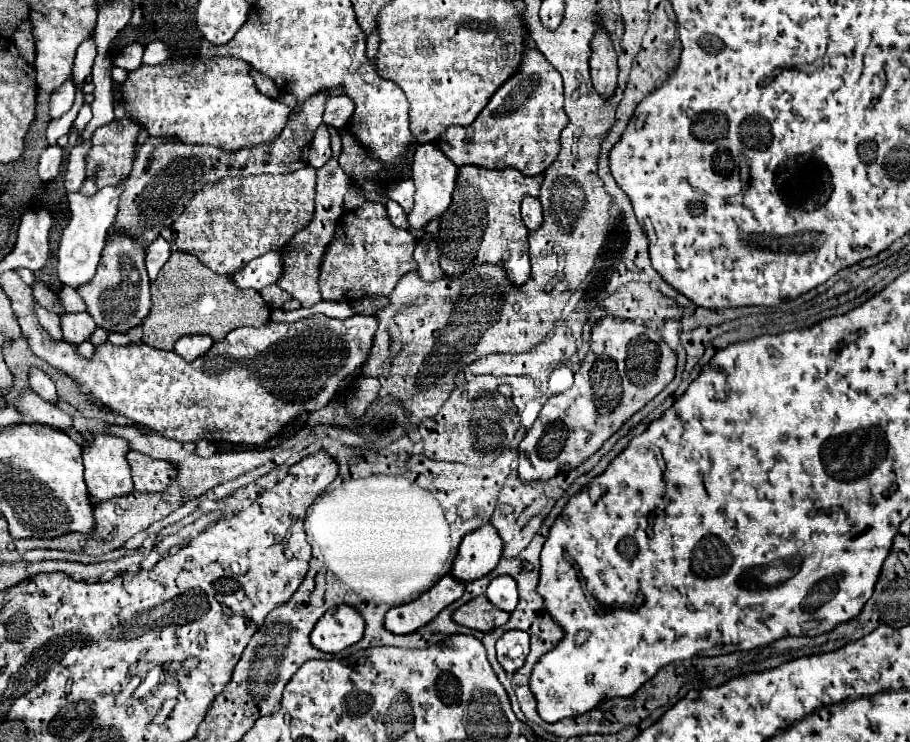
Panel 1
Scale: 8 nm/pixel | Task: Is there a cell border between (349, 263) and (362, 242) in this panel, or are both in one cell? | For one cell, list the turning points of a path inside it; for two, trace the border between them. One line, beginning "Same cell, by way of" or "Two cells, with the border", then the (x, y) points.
Same cell, by way of (359, 251)

